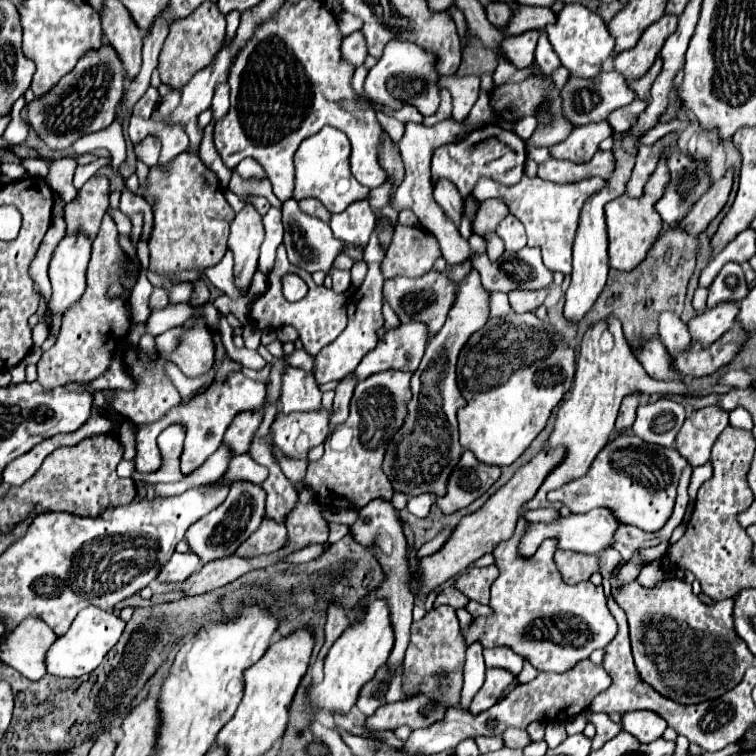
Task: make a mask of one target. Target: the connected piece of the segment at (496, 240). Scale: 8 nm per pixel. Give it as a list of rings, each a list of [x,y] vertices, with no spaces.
[[[490,233],[490,235],[486,235],[486,241],[488,241],[488,251],[486,251],[486,255],[488,255],[492,261],[498,261],[500,255],[504,253],[504,243],[502,243],[502,239],[500,239],[496,233]]]

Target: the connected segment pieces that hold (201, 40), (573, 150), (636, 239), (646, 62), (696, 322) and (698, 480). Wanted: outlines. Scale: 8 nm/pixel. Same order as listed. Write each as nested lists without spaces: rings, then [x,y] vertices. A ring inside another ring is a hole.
[[[204,1],[194,13],[190,13],[184,19],[174,19],[170,23],[170,31],[158,61],[158,73],[162,83],[188,83],[188,79],[192,79],[196,71],[212,63],[214,55],[224,43],[224,37],[226,37],[226,17],[212,1]]]
[[[606,121],[588,123],[584,127],[576,127],[576,131],[572,131],[572,135],[568,135],[568,139],[564,139],[564,143],[550,147],[550,153],[556,159],[586,163],[588,159],[592,159],[594,149],[598,149],[598,145],[612,133],[612,128]]]
[[[660,159],[656,171],[652,173],[652,177],[644,189],[644,197],[628,197],[624,193],[618,199],[612,199],[610,203],[606,203],[606,227],[608,227],[608,241],[610,241],[608,255],[610,255],[612,269],[630,271],[632,267],[636,267],[644,259],[648,247],[660,235],[662,219],[654,211],[654,203],[656,203],[656,199],[660,199],[666,183],[668,183],[668,167],[664,163],[664,159]]]
[[[664,15],[660,21],[646,27],[636,47],[622,51],[614,57],[614,69],[620,71],[620,75],[624,75],[628,81],[640,79],[652,67],[664,41],[676,31],[676,25],[678,17]]]
[[[720,303],[718,307],[706,309],[704,313],[692,317],[692,321],[688,323],[690,335],[702,347],[710,347],[734,325],[736,315],[738,315],[738,303]]]
[[[704,463],[704,465],[700,465],[700,467],[694,467],[694,469],[692,469],[692,481],[690,481],[690,487],[688,487],[690,497],[696,497],[698,487],[700,487],[704,481],[708,481],[710,477],[712,477],[712,463]]]

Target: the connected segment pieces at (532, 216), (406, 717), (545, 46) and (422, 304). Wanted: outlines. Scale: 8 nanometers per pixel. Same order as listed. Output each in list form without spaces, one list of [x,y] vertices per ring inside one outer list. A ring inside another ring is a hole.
[[[524,175],[524,179],[520,183],[516,183],[516,187],[500,187],[498,183],[492,183],[490,179],[480,179],[480,183],[476,187],[476,201],[492,199],[492,197],[506,199],[510,213],[516,215],[526,227],[528,245],[542,249],[544,265],[550,271],[570,273],[572,271],[572,245],[574,245],[576,229],[580,223],[582,205],[586,203],[588,197],[592,197],[596,191],[604,189],[606,185],[608,183],[600,177],[590,177],[590,179],[584,179],[578,183],[568,183],[568,185],[558,185],[558,183],[544,181],[540,177],[530,179]]]
[[[418,695],[408,701],[382,705],[374,715],[370,715],[364,721],[371,730],[390,729],[390,727],[394,729],[400,725],[408,725],[410,729],[420,729],[442,719],[442,715],[444,715],[444,705],[432,703],[422,695]]]
[[[542,31],[542,35],[540,35],[540,39],[538,39],[536,63],[538,63],[540,71],[542,71],[544,75],[548,75],[548,77],[560,67],[560,59],[558,59],[558,55],[552,51],[552,45],[550,45],[550,41],[548,41],[548,37],[546,37],[544,31]]]
[[[430,271],[416,279],[394,277],[394,279],[384,281],[384,299],[390,303],[390,307],[400,317],[400,321],[402,323],[410,323],[410,321],[426,323],[430,327],[430,337],[444,325],[446,315],[454,303],[454,297],[456,297],[454,283],[448,281],[444,273],[436,273],[436,271]]]

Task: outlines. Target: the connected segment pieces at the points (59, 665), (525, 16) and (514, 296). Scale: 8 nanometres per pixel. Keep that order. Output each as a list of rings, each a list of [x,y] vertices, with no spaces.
[[[86,607],[84,611],[80,611],[80,615],[76,615],[68,633],[58,637],[50,647],[46,655],[48,673],[58,677],[80,677],[84,673],[94,671],[102,663],[104,655],[118,643],[124,627],[126,621],[122,621],[116,613],[102,611],[98,607]]]
[[[520,5],[520,9],[514,13],[512,23],[506,27],[506,35],[524,33],[530,29],[544,29],[546,25],[556,23],[556,13],[550,7],[530,7]]]
[[[538,289],[538,291],[510,291],[510,305],[516,313],[526,313],[526,311],[536,311],[548,295],[548,289]]]

